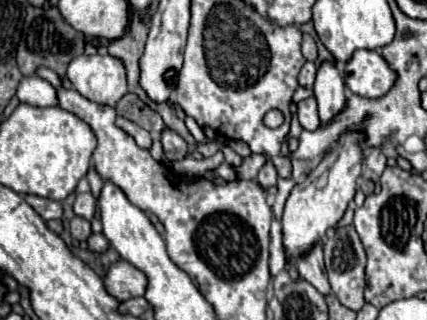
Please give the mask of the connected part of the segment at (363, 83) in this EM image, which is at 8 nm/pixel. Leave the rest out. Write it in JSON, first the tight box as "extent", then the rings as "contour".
{"extent":[344,51,396,99],"contour":[[[356,51],[346,63],[344,83],[346,87],[362,97],[378,99],[384,97],[396,83],[396,71],[382,59],[378,51]]]}

